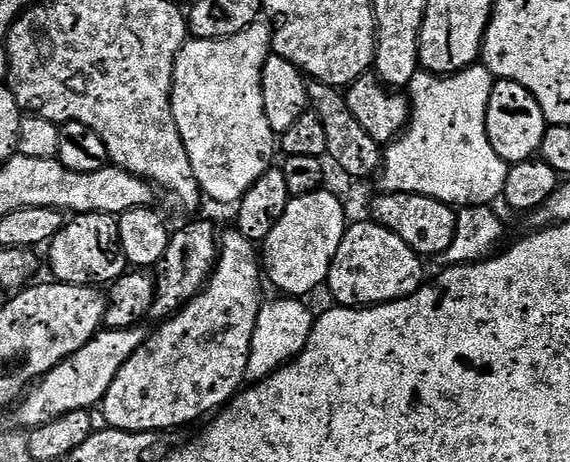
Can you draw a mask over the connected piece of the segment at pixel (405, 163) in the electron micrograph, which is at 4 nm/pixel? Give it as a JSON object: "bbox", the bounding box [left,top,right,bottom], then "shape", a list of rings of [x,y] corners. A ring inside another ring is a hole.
{"bbox":[379,64,510,208],"shape":[[[484,64],[468,66],[458,74],[430,74],[418,69],[410,80],[407,97],[411,103],[409,124],[401,137],[388,143],[383,150],[383,165],[379,171],[380,189],[387,194],[418,194],[447,202],[454,208],[489,206],[505,193],[510,163],[504,162],[487,140],[487,104],[491,100],[494,76]]]}

